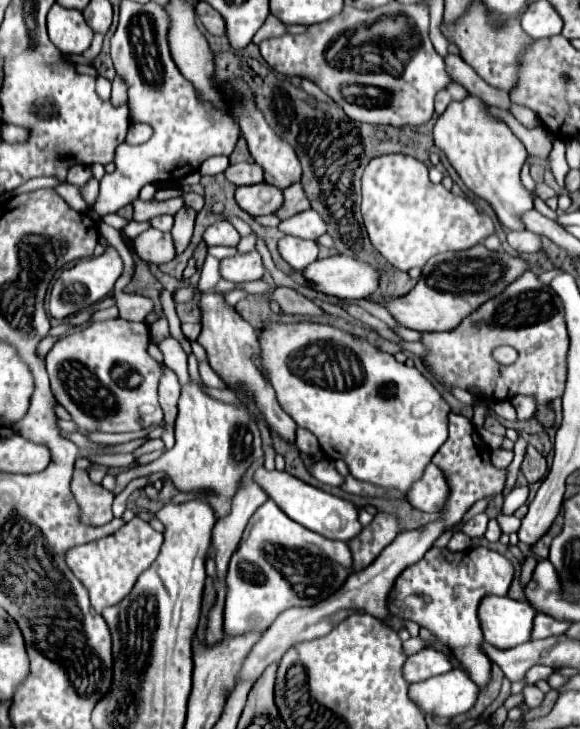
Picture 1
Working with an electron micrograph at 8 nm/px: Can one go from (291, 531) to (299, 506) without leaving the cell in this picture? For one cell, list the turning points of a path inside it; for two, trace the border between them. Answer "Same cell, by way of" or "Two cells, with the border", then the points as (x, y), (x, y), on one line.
Two cells, with the border (267, 498), (273, 500), (291, 520), (298, 522), (301, 526), (305, 526), (305, 528), (321, 534), (321, 536), (325, 536), (329, 540), (347, 543)

